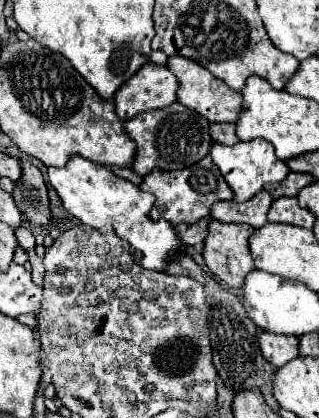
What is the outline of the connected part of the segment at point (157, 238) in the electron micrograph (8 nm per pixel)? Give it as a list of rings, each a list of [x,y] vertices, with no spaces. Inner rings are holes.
[[[72,155],[64,167],[48,167],[48,181],[60,195],[62,205],[70,215],[96,229],[112,227],[120,239],[128,241],[130,247],[140,253],[138,263],[146,269],[162,271],[164,261],[168,261],[168,253],[176,253],[176,249],[182,245],[172,225],[166,221],[152,221],[148,217],[148,211],[154,205],[152,193],[142,191],[138,185],[114,175],[110,169],[98,163]]]

